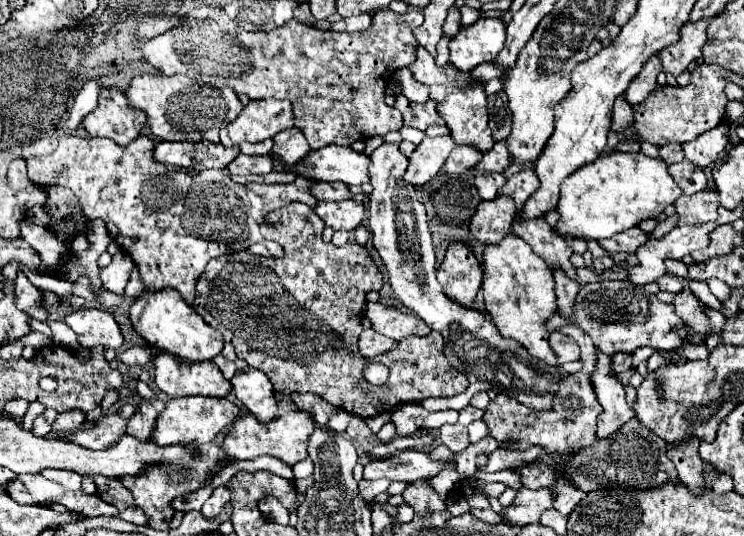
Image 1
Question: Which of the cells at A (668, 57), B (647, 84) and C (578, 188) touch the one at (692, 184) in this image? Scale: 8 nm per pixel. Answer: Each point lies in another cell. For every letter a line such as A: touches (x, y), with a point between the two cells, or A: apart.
A: apart
B: apart
C: touches (673, 179)

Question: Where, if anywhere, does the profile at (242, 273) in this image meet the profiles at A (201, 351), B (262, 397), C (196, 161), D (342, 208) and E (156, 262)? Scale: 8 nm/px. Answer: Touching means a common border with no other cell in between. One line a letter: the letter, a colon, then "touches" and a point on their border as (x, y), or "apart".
A: touches (208, 323)
B: touches (268, 379)
C: apart
D: touches (319, 217)
E: touches (207, 264)

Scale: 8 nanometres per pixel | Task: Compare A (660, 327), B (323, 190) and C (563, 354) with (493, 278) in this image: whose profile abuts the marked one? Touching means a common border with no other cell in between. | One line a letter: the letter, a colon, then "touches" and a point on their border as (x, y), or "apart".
A: touches (546, 322)
B: apart
C: touches (552, 349)

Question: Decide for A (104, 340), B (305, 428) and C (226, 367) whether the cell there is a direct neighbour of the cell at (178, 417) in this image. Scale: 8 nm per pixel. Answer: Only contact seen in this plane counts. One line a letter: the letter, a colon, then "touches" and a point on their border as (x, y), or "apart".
A: apart
B: touches (233, 422)
C: apart

